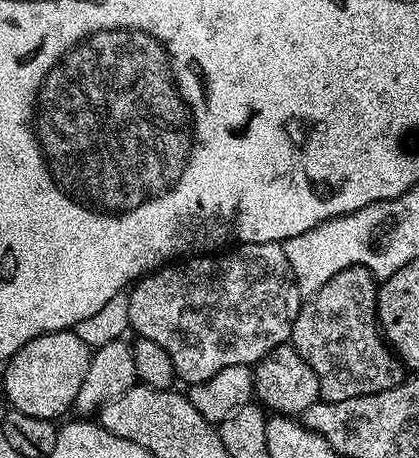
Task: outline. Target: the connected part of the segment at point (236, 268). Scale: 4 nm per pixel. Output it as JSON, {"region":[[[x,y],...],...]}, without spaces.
{"region":[[[244,242],[236,247],[236,250],[228,249],[210,256],[191,256],[186,260],[172,261],[158,270],[152,270],[130,287],[131,330],[140,338],[161,344],[173,360],[176,375],[182,381],[184,378],[187,384],[209,380],[209,376],[233,364],[251,366],[259,362],[273,348],[284,345],[295,327],[301,295],[283,244]]]}

